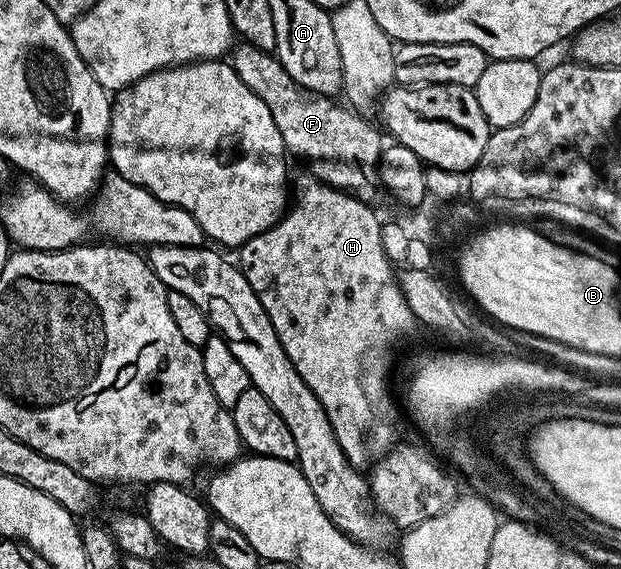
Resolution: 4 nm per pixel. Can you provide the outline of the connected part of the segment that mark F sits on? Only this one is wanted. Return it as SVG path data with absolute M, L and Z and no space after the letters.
M242 40L233 47L232 65L236 76L268 104L268 112L272 112L272 120L280 131L280 140L284 140L287 155L303 158L306 162L314 162L308 166L309 173L334 186L337 190L345 190L347 194L353 194L367 204L377 203L378 193L383 193L382 175L382 151L384 149L384 134L377 125L373 126L366 118L361 118L357 109L335 100L333 97L326 97L320 94L311 93L296 82L280 64L280 60L271 51L256 48L251 42Z

